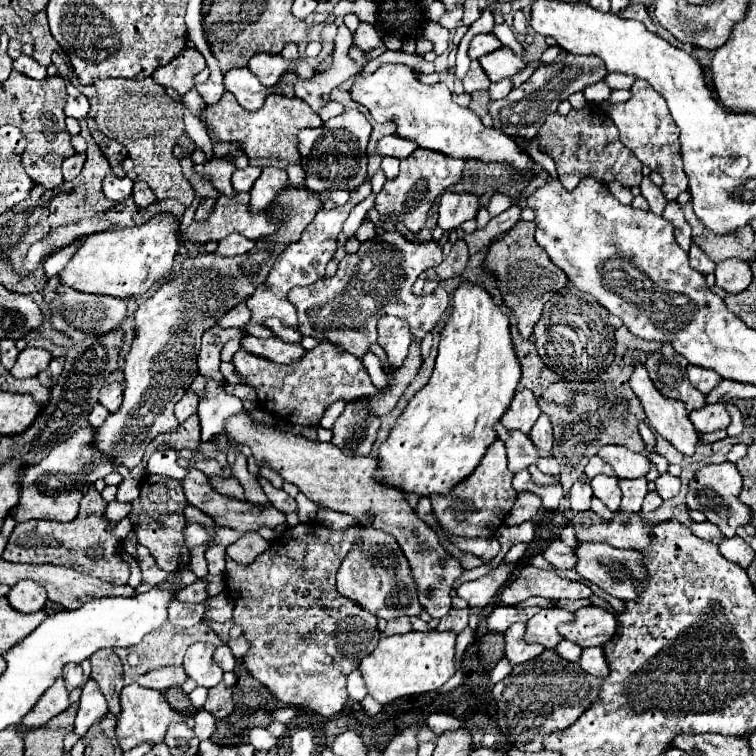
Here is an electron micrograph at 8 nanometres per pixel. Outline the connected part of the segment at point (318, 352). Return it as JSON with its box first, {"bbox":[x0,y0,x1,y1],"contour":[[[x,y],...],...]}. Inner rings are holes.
{"bbox":[233,342,377,426],"contour":[[[321,342],[317,348],[307,350],[301,356],[301,360],[287,366],[275,364],[241,348],[233,356],[233,366],[241,382],[257,392],[261,406],[267,406],[267,402],[273,400],[273,410],[277,414],[287,414],[289,422],[299,426],[317,426],[325,408],[335,400],[353,402],[361,396],[377,392],[377,388],[371,384],[371,378],[363,362],[357,360],[353,354],[339,354],[335,346],[329,342]]]}

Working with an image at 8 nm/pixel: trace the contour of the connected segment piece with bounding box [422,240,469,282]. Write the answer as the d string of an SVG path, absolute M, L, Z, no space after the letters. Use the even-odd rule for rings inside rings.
M457 240L451 248L451 252L447 254L447 258L435 268L430 268L422 274L422 278L434 279L435 281L446 281L451 276L457 276L465 270L467 266L467 260L469 260L469 254L467 254L467 244L463 240Z

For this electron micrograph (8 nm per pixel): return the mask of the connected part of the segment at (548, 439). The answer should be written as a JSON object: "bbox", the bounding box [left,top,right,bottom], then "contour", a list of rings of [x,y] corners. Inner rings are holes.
{"bbox":[529,414,553,450],"contour":[[[547,414],[539,416],[539,420],[535,422],[535,426],[529,432],[529,438],[533,440],[533,444],[539,450],[551,450],[551,446],[553,446],[553,430],[551,430],[551,422],[549,422]]]}

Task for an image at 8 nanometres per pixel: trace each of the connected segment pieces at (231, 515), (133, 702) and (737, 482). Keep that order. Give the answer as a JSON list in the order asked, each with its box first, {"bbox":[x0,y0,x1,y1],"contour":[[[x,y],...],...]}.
[{"bbox":[181,466,287,532],"contour":[[[195,466],[187,468],[187,476],[181,480],[181,486],[183,486],[187,502],[195,504],[205,514],[209,514],[219,524],[219,527],[227,527],[239,530],[239,532],[249,532],[249,530],[259,530],[263,526],[277,528],[279,524],[285,524],[285,520],[287,520],[287,516],[281,514],[281,510],[277,510],[275,506],[263,506],[263,504],[253,504],[249,500],[233,500],[233,498],[221,496],[209,486],[209,478],[201,470],[197,470]]]},{"bbox":[117,682,185,750],"contour":[[[137,682],[129,684],[121,692],[121,718],[117,720],[117,738],[123,750],[129,750],[141,742],[161,744],[165,740],[167,726],[171,722],[185,722],[185,714],[173,710],[159,690],[149,690],[139,686]]]},{"bbox":[687,462,751,536],"contour":[[[721,462],[721,464],[707,464],[701,466],[695,476],[689,480],[689,492],[687,492],[687,506],[691,510],[701,510],[709,522],[719,526],[719,530],[727,536],[735,536],[737,526],[745,526],[751,518],[751,508],[739,502],[739,492],[741,492],[741,474],[737,472],[737,466],[733,462]]]}]

